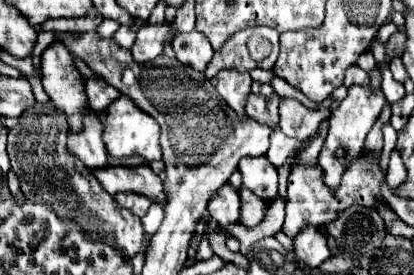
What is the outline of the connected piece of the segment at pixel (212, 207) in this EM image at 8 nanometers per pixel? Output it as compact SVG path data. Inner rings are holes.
M225 184L211 198L211 202L207 206L207 212L213 220L217 220L217 224L221 228L229 228L229 226L239 222L239 206L241 206L239 192L233 186Z

